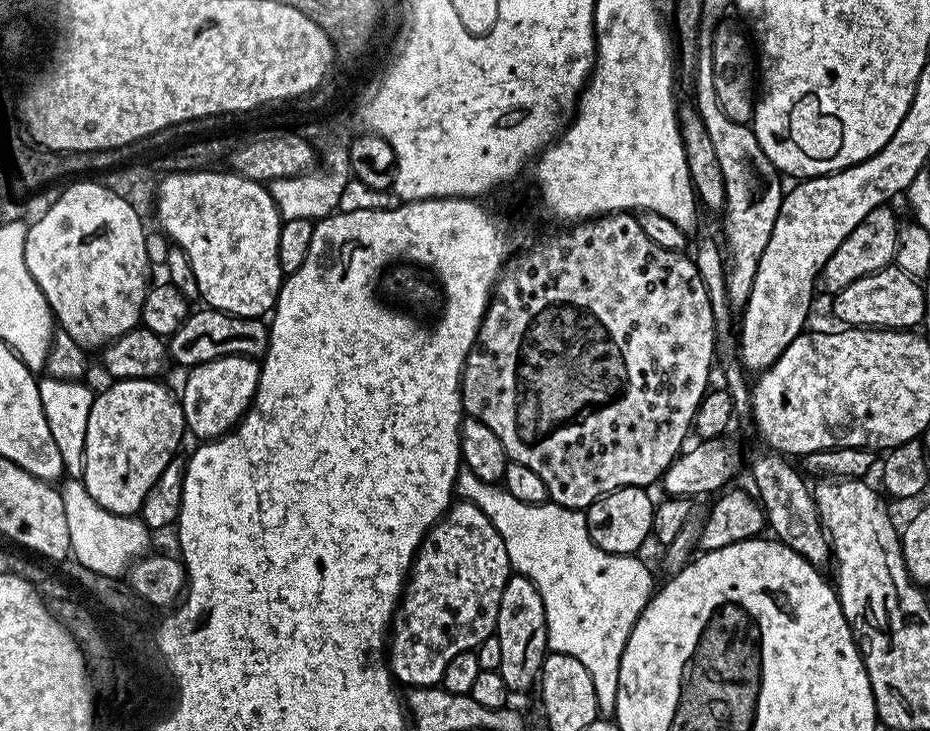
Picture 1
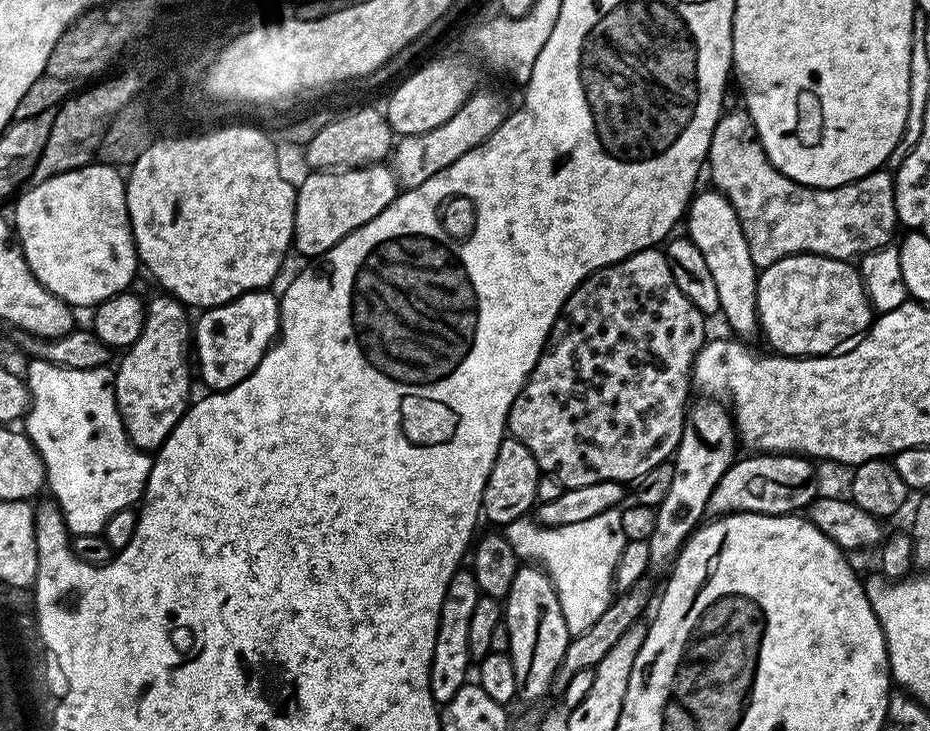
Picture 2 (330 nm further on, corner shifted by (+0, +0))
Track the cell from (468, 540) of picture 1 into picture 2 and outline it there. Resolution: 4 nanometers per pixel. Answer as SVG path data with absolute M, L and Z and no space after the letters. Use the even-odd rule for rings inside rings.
M461 570L454 574L454 578L450 578L440 611L440 625L434 642L434 658L430 670L430 694L436 699L437 705L449 704L454 694L458 694L458 690L463 688L469 679L470 618L474 615L474 606L478 606L481 595L480 587L477 586L471 571Z

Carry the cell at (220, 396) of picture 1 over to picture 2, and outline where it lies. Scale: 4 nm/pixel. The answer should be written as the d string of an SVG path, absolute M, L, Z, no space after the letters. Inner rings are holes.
M272 290L247 292L222 306L201 311L199 316L200 321L194 324L194 356L201 364L199 379L208 383L207 387L212 390L233 388L245 380L280 334L280 301L277 293L272 293Z

